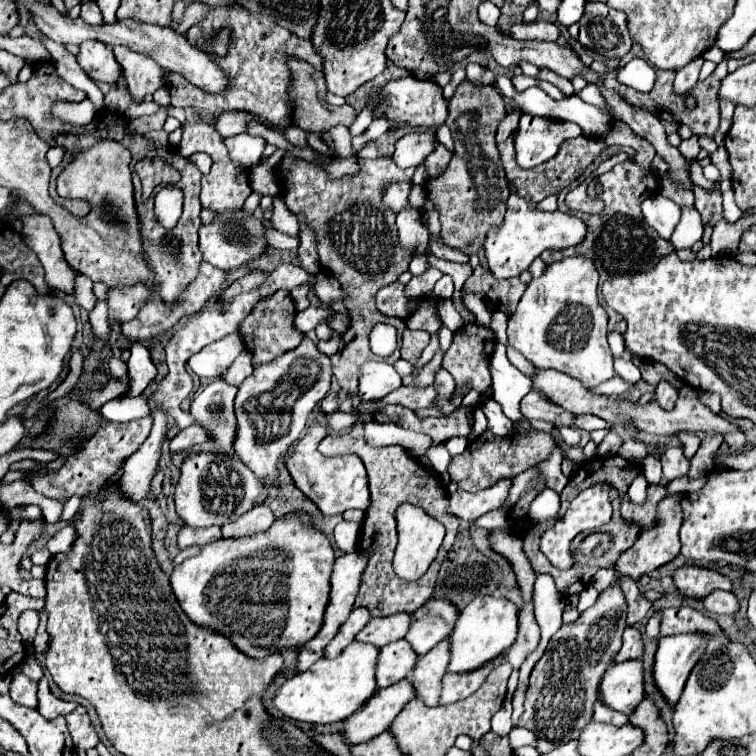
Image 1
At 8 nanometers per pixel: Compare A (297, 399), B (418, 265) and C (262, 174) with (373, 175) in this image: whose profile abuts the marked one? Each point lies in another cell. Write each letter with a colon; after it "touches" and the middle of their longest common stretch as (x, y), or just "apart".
A: touches (331, 365)
B: touches (410, 262)
C: touches (278, 180)

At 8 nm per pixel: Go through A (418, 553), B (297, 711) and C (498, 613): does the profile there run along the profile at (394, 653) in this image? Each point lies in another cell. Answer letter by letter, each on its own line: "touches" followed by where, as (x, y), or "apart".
A: apart
B: touches (374, 670)
C: apart

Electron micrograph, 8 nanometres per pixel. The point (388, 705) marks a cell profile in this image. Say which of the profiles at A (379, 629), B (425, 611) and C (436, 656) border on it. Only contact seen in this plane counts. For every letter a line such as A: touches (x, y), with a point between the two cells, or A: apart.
A: apart
B: apart
C: touches (412, 687)

